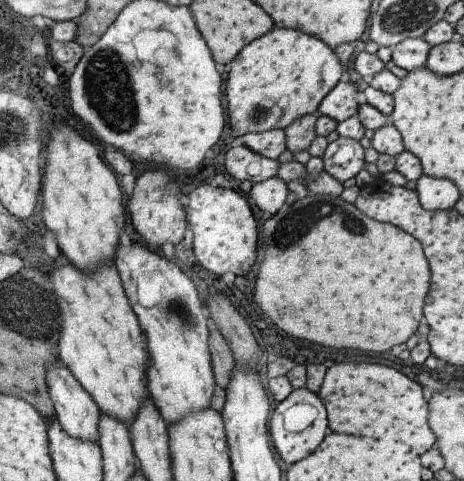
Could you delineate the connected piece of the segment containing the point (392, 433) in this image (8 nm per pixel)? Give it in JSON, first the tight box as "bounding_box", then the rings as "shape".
{"bounding_box":[317,361,436,457],"shape":[[[353,361],[337,363],[337,365],[326,368],[325,379],[317,395],[326,407],[331,432],[357,435],[357,433],[365,431],[375,439],[387,439],[387,441],[403,443],[407,450],[417,457],[436,446],[435,434],[428,424],[429,406],[423,395],[423,386],[413,379],[409,379],[407,375],[403,375],[401,371],[393,369],[393,367]]]}

